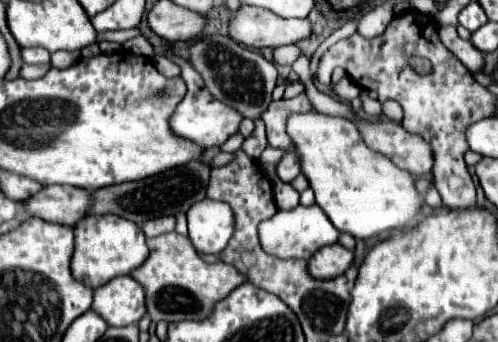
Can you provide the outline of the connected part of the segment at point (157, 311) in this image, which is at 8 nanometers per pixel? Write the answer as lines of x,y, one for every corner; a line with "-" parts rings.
177,232
163,234
157,238
149,238
147,246
151,250
147,262
131,272
131,278
143,284
147,290
147,312
159,322
181,322
181,320
207,320
219,300
229,296
231,290
249,282
249,278
237,272
235,266
225,262
207,264
199,258
191,240
179,236

